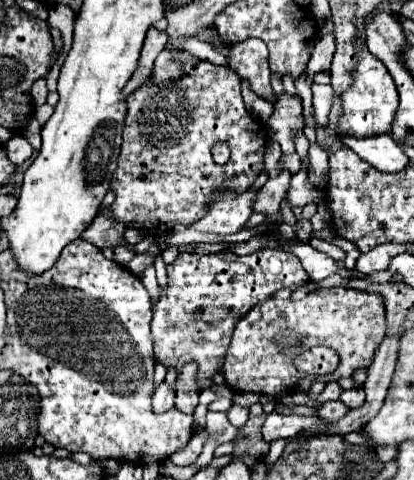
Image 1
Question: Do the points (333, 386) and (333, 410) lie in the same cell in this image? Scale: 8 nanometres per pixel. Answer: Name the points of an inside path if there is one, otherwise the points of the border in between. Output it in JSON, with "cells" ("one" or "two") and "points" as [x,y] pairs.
{"cells":"two","points":[[320,404],[340,399]]}

